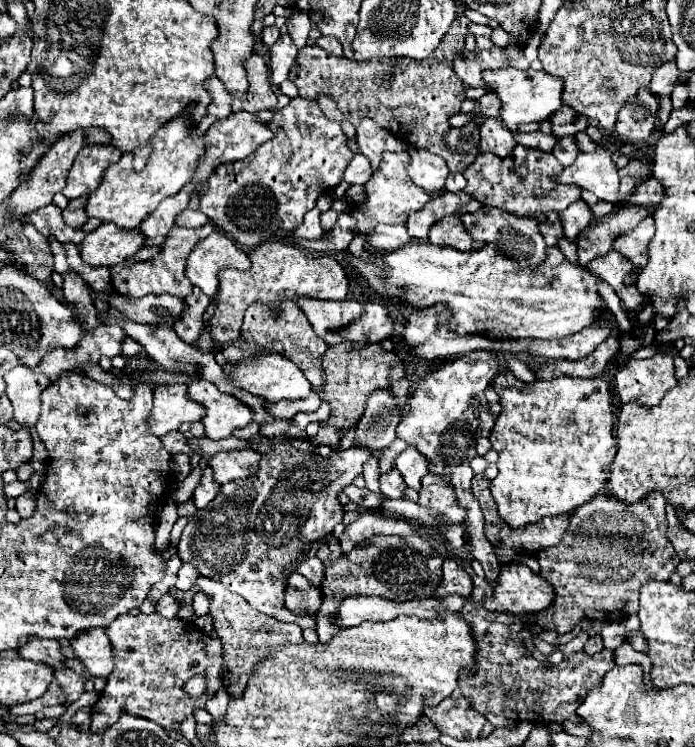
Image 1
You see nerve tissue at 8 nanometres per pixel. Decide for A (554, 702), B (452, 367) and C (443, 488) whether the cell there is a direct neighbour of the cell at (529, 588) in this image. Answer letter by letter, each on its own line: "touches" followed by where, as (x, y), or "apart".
A: touches (499, 611)
B: touches (498, 574)
C: apart

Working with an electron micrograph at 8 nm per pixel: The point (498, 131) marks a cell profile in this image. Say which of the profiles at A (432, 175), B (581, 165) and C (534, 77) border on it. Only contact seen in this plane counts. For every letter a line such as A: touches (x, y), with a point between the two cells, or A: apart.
A: apart
B: apart
C: touches (504, 124)

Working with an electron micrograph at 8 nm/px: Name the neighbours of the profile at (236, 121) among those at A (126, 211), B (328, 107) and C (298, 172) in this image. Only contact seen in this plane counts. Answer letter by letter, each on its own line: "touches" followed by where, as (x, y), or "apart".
A: touches (200, 158)
B: apart
C: touches (246, 156)

